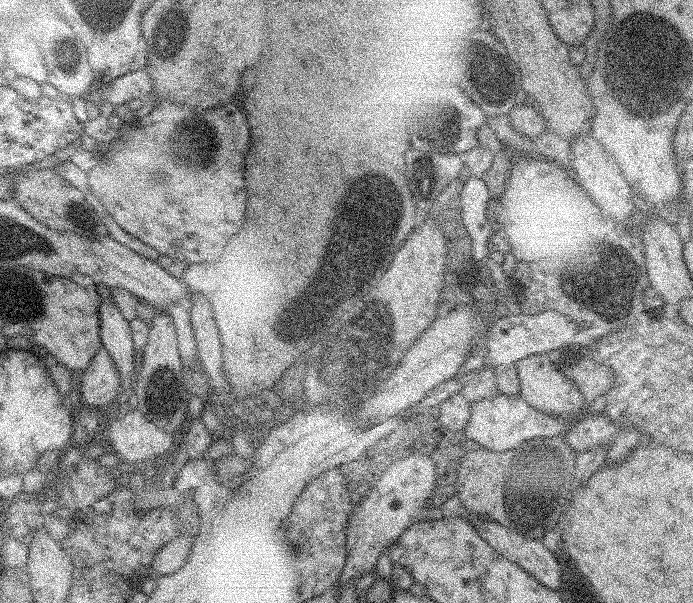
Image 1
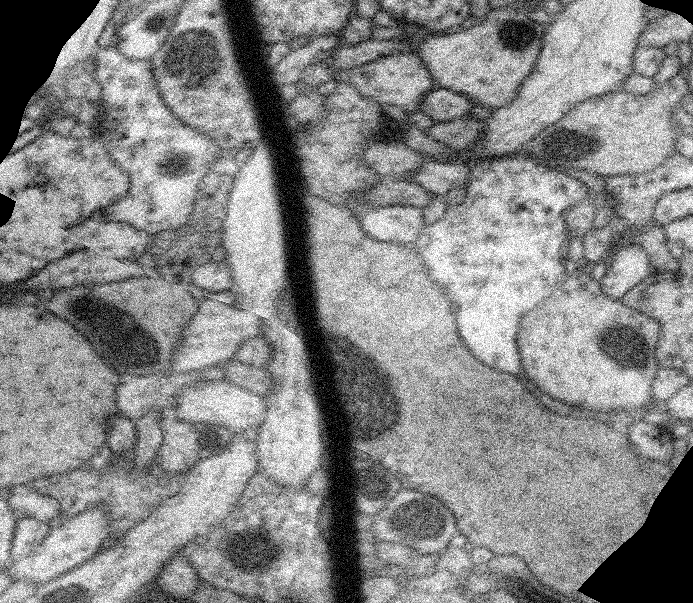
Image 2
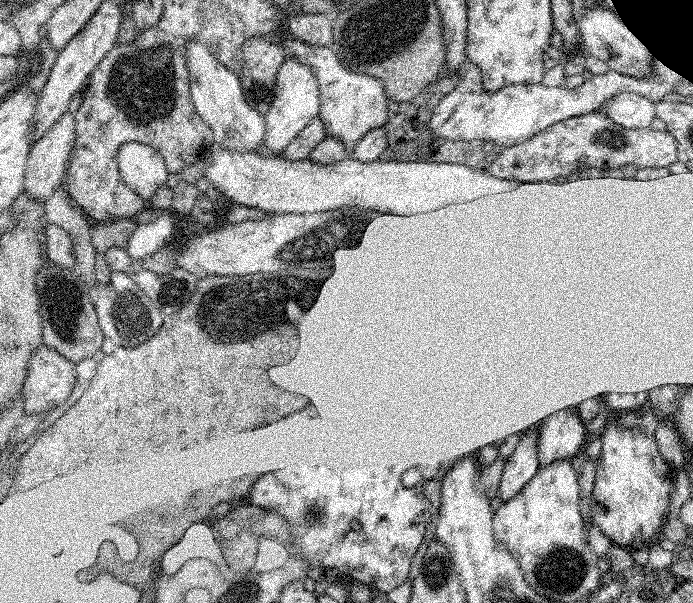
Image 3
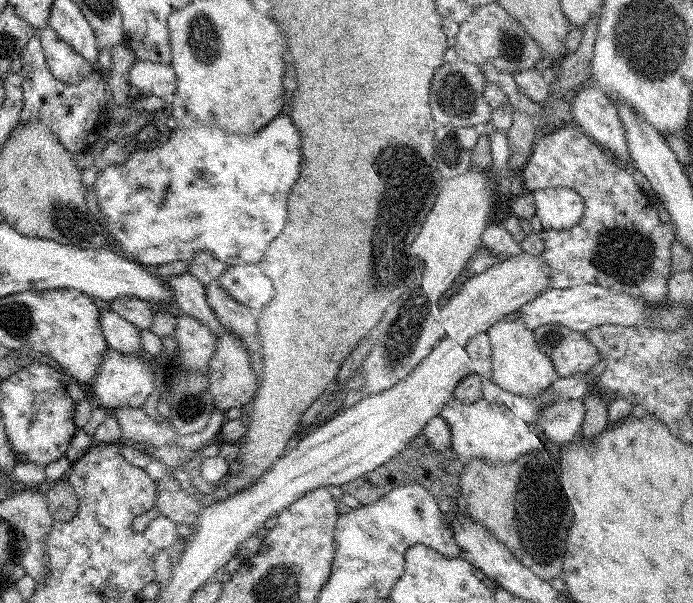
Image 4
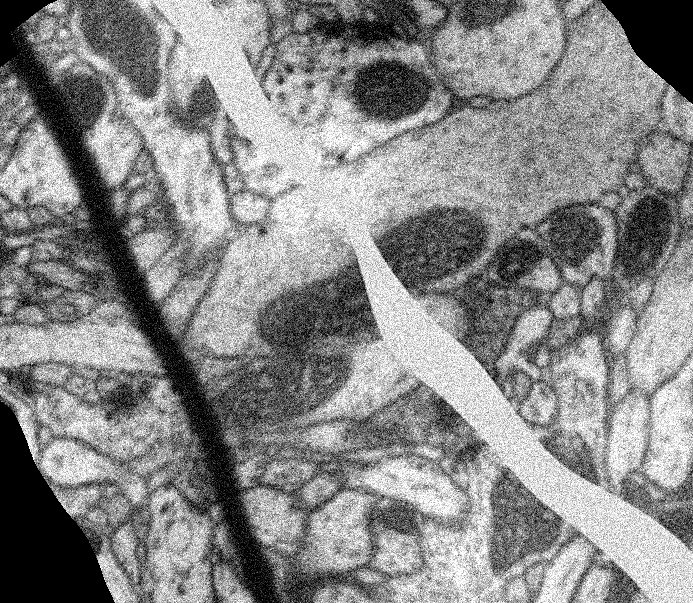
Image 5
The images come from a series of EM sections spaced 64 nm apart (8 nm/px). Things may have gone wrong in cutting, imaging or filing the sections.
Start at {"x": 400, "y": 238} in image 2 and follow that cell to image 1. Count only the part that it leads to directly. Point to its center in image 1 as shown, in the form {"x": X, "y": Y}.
{"x": 205, "y": 280}

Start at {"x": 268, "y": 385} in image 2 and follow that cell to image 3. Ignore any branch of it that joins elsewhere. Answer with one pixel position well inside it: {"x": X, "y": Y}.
{"x": 312, "y": 134}

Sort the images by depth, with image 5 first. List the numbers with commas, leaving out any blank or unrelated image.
5, 1, 3, 4, 2

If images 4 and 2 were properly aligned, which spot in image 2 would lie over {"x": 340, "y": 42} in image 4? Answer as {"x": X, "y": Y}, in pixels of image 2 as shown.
{"x": 514, "y": 455}

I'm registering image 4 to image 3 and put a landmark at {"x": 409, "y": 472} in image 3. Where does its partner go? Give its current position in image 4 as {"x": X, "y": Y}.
{"x": 211, "y": 259}

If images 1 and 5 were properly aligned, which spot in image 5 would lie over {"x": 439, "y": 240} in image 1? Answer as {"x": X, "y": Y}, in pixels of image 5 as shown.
{"x": 481, "y": 322}

